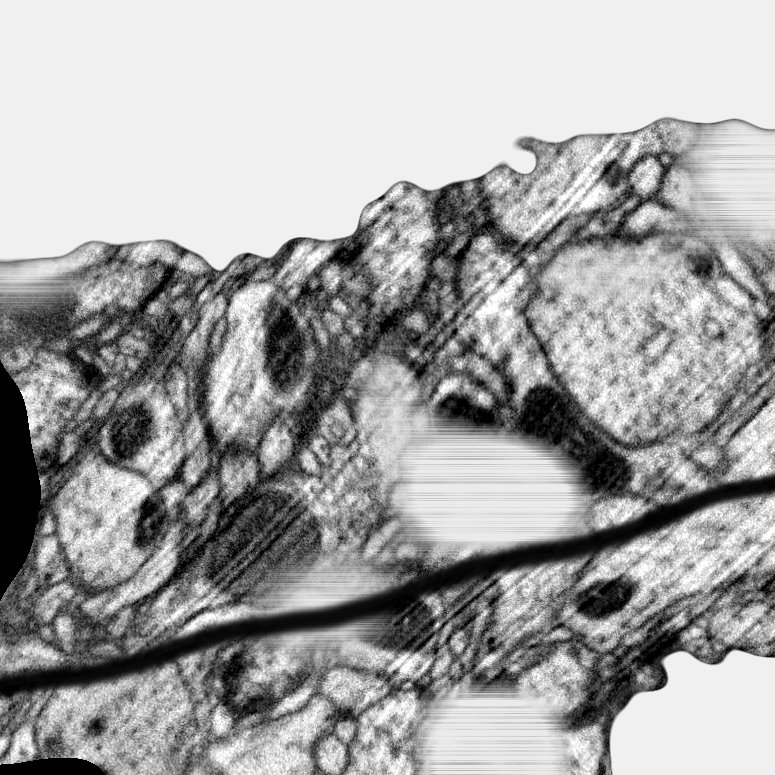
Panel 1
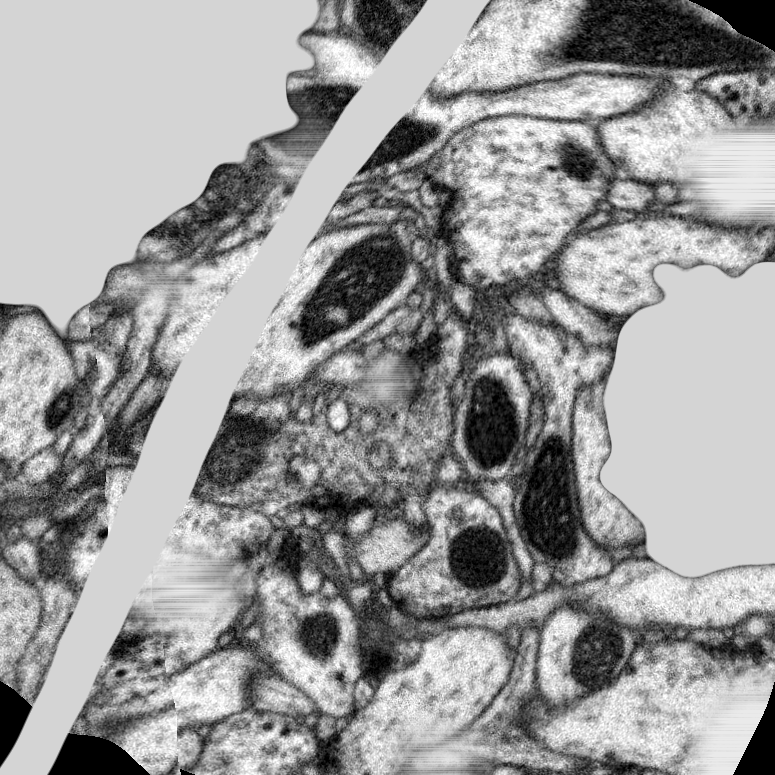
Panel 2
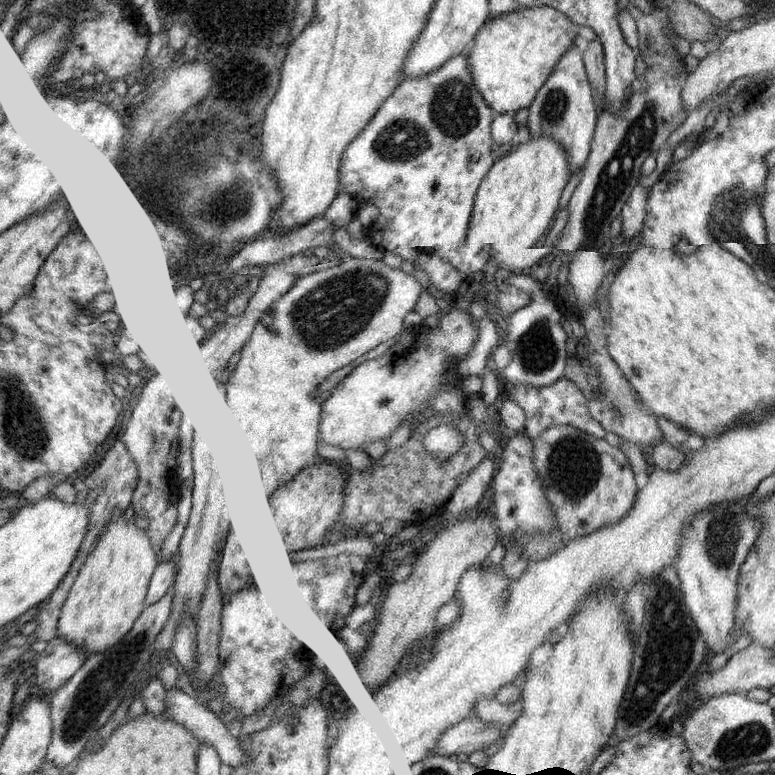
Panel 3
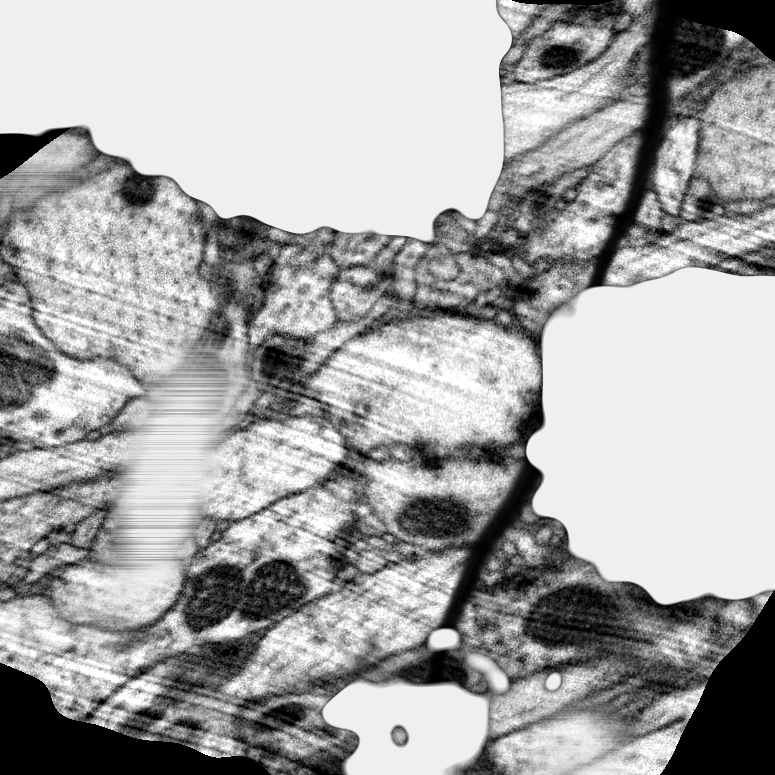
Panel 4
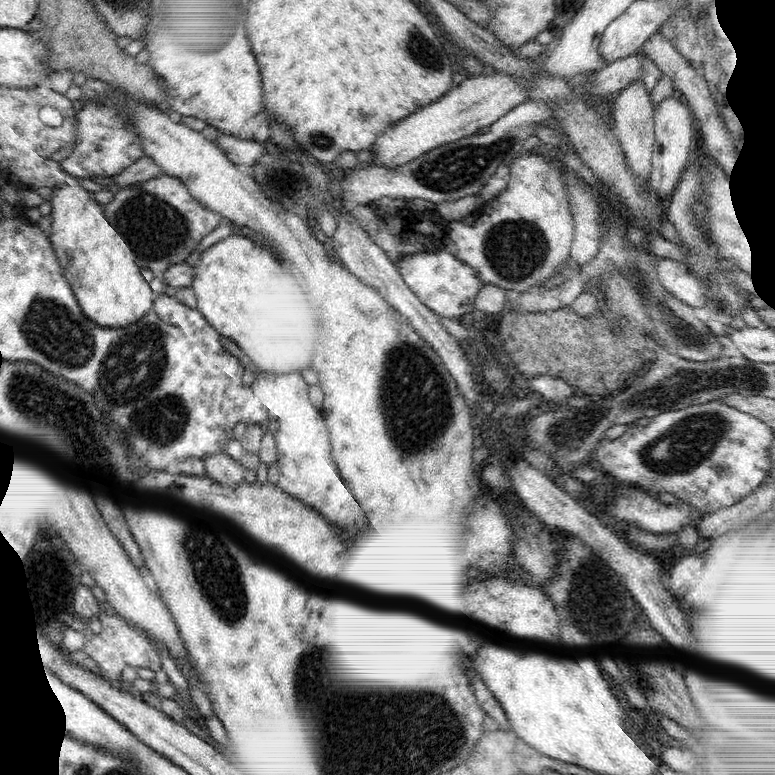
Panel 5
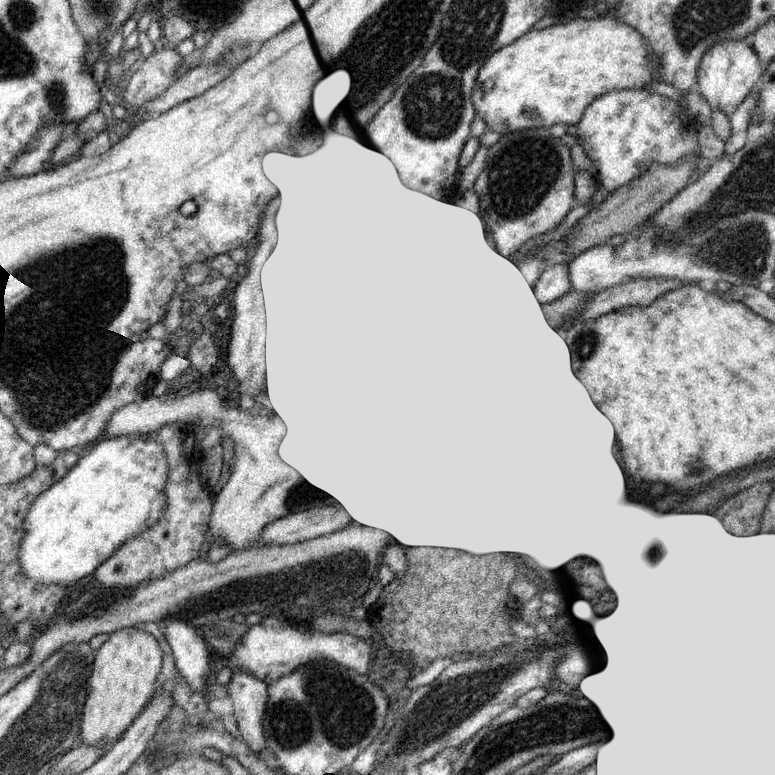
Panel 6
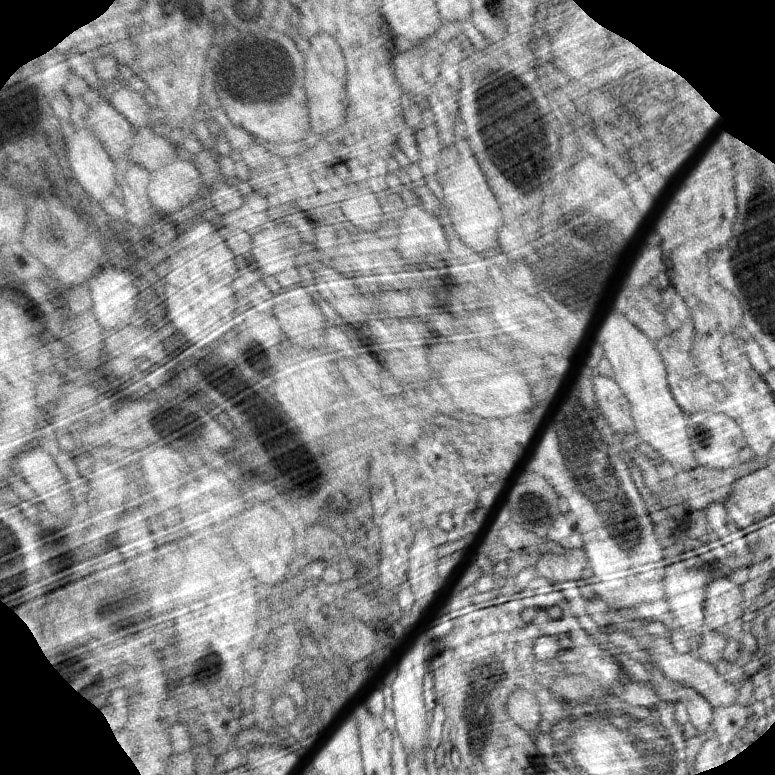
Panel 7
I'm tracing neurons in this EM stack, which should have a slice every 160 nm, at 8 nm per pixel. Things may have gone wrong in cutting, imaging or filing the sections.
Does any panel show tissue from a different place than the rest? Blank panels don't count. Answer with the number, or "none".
7

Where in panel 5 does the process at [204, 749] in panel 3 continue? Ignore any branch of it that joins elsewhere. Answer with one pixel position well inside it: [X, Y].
[698, 582]

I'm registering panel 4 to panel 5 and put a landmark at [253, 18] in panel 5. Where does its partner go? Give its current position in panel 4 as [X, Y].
[52, 326]

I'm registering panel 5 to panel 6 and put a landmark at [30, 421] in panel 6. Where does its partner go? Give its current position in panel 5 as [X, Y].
[445, 748]

